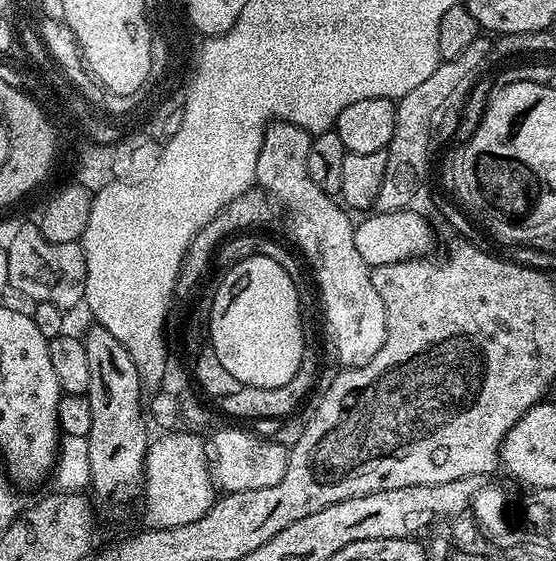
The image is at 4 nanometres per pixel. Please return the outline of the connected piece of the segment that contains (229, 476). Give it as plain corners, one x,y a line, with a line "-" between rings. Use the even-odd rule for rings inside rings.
233,426
237,428
221,428
211,440
211,467
216,487
222,493
242,492
243,490
263,490
263,486
275,486
279,478
287,471
287,462
289,461
289,448
286,445
277,443
276,439
269,438
264,440
261,436
256,436
253,432
244,432
244,427

